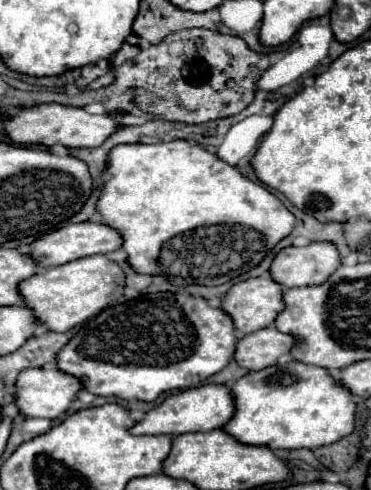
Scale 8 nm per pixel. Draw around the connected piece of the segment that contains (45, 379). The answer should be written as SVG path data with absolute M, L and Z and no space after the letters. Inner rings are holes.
M25 369L19 373L17 379L17 405L25 417L45 417L45 419L57 419L67 409L69 403L75 399L75 395L83 389L83 383L59 369Z

